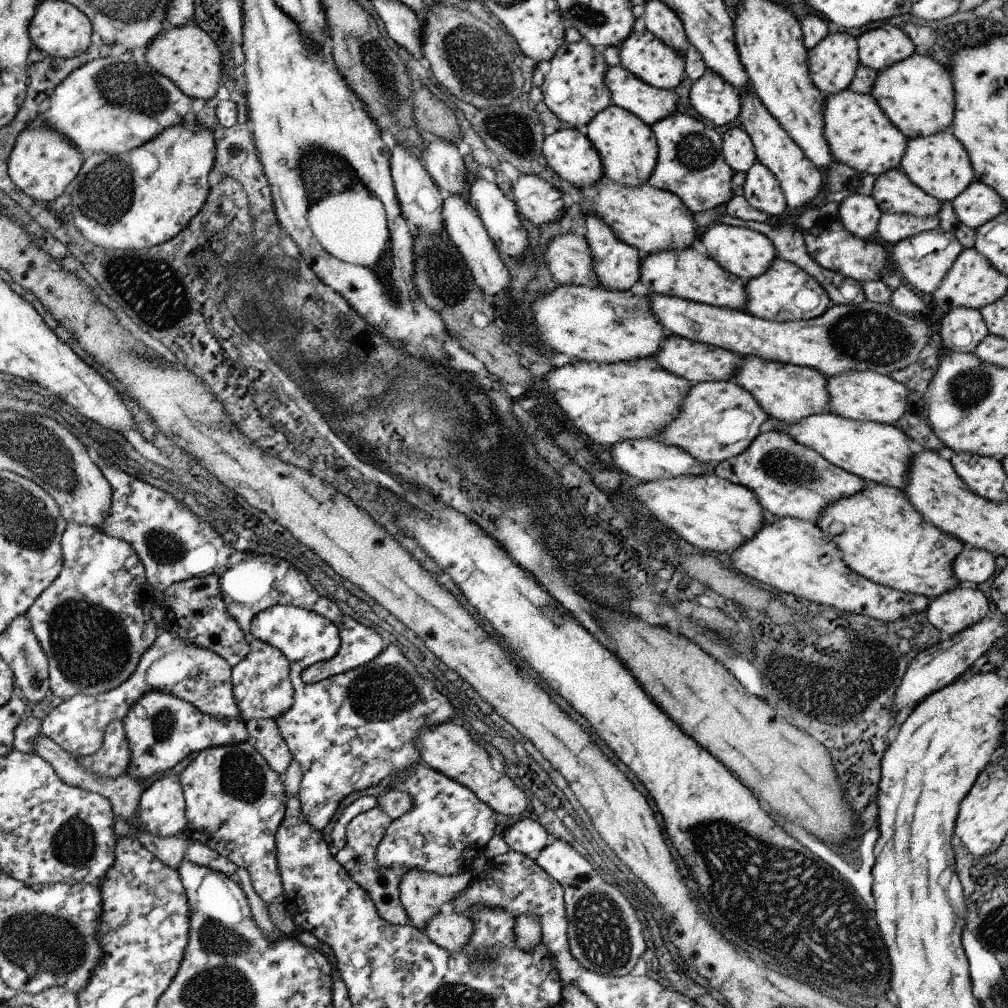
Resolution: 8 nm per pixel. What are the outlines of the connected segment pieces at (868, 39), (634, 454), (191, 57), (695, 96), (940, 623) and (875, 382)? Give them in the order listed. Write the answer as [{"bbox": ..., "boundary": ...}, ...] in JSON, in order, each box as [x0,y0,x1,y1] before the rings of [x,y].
[{"bbox":[858,24,915,72],"boundary":[[[885,24],[862,33],[858,38],[859,62],[882,72],[915,53],[915,46],[903,29]]]},{"bbox":[606,438,711,482],"boundary":[[[658,438],[624,440],[606,450],[610,450],[610,460],[614,462],[612,466],[628,474],[637,482],[654,482],[654,480],[678,478],[678,476],[704,476],[705,472],[711,468],[710,464],[700,464],[696,458],[692,458],[678,446],[670,446]]]},{"bbox":[146,24,222,101],"boundary":[[[186,24],[164,30],[146,50],[146,61],[160,74],[167,75],[190,98],[207,101],[216,96],[222,82],[222,53],[200,26]]]},{"bbox":[689,72,741,126],"boundary":[[[706,72],[692,84],[689,92],[693,110],[714,126],[726,126],[739,119],[741,95],[716,72]]]},{"bbox":[925,586,990,637],"boundary":[[[957,586],[931,599],[925,612],[932,626],[951,637],[982,622],[988,610],[990,604],[981,590]]]},{"bbox":[827,372,908,425],"boundary":[[[844,372],[827,378],[832,413],[858,422],[879,422],[895,425],[907,409],[908,388],[891,376],[879,372]]]}]

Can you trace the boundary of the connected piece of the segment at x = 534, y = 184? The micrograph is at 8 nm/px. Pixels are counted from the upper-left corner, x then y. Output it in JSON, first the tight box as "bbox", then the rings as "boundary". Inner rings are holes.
{"bbox":[508,174,570,228],"boundary":[[[520,174],[514,182],[510,181],[508,195],[515,202],[517,211],[539,228],[542,224],[560,221],[564,213],[570,211],[564,202],[563,192],[536,175]]]}

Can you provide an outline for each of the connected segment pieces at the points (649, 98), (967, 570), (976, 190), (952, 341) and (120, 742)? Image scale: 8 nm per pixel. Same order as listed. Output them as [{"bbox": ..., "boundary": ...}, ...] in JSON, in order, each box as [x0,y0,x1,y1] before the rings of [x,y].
[{"bbox":[604,66,678,125],"boundary":[[[609,66],[604,82],[611,93],[611,104],[635,114],[644,124],[655,125],[678,110],[675,90],[660,90],[642,82],[628,70]]]},{"bbox":[952,546,995,585],"boundary":[[[964,546],[962,552],[954,559],[952,570],[960,583],[969,580],[978,585],[994,574],[995,556],[984,549]]]},{"bbox":[951,181,1003,231],"boundary":[[[974,181],[951,203],[956,216],[966,226],[976,231],[1002,212],[1002,200],[1003,198],[993,188]]]},{"bbox":[938,307,989,353],"boundary":[[[960,307],[944,315],[938,334],[948,350],[970,353],[989,332],[978,309]]]},{"bbox":[77,720,131,778],"boundary":[[[115,720],[108,724],[102,748],[98,751],[95,756],[77,758],[78,764],[98,776],[116,778],[127,774],[128,766],[131,765],[131,745],[122,721]]]}]

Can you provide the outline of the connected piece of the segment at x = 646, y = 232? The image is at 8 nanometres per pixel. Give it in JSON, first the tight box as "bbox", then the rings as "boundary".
{"bbox":[586,180,701,254],"boundary":[[[604,180],[597,185],[598,194],[588,199],[586,214],[600,216],[622,242],[642,254],[686,250],[699,237],[701,231],[694,222],[694,213],[673,192],[654,188],[650,183],[634,187],[618,183],[610,186]]]}

